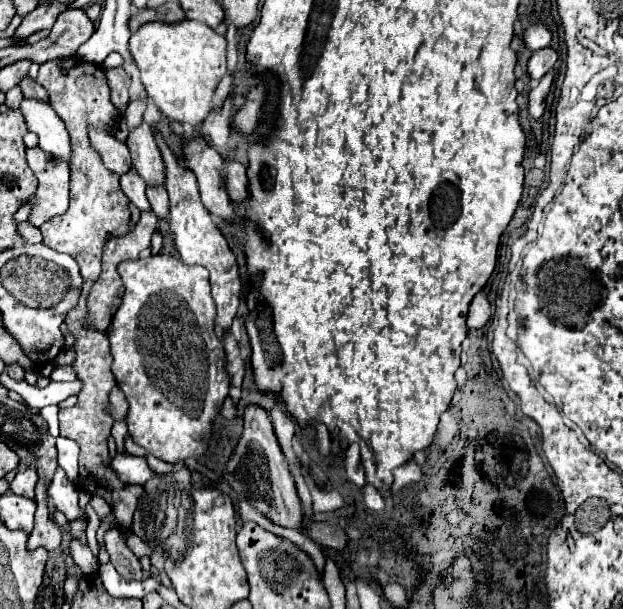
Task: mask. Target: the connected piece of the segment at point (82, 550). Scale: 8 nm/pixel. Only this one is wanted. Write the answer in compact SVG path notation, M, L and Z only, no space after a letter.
M72 539L70 542L70 553L74 563L81 568L85 575L92 574L98 570L98 560L87 545Z

